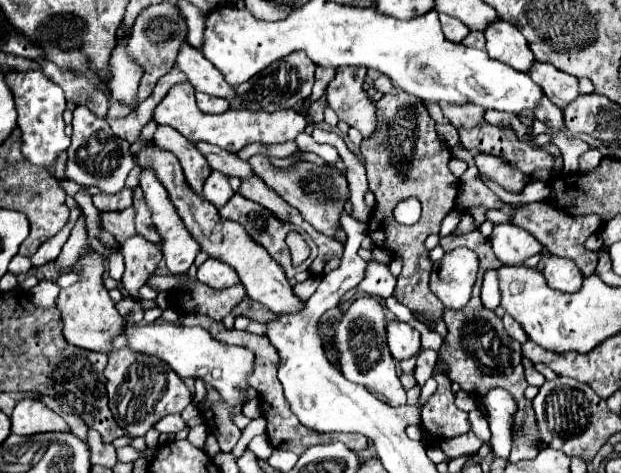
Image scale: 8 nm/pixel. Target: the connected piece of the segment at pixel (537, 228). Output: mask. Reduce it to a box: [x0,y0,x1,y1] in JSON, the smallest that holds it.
[496,199,602,277]

